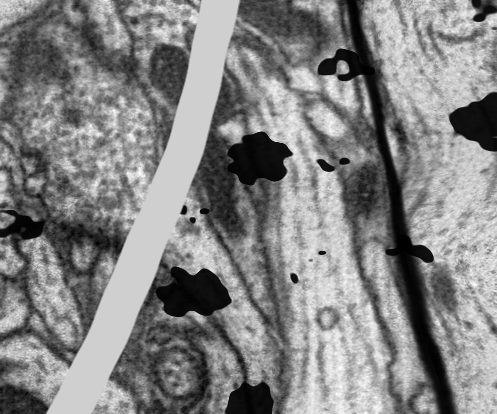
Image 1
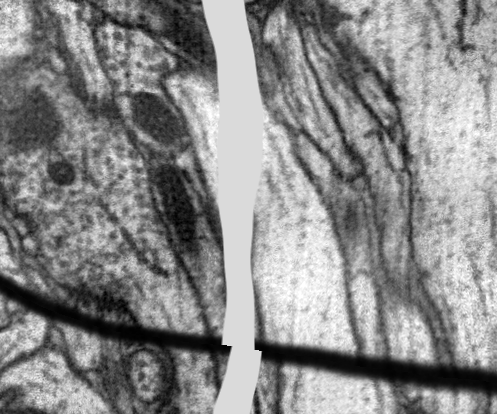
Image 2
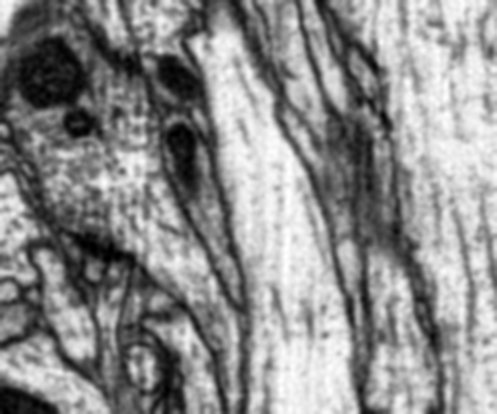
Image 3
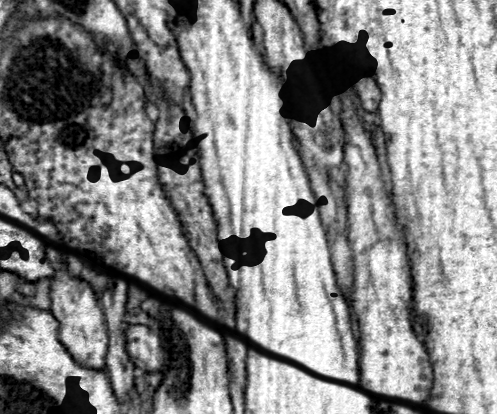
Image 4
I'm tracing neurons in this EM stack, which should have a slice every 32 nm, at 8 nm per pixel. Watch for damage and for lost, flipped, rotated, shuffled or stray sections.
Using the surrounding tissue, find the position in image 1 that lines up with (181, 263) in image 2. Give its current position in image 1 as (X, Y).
(213, 224)

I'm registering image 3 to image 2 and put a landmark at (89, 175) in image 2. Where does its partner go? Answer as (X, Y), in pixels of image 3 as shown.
(104, 129)

